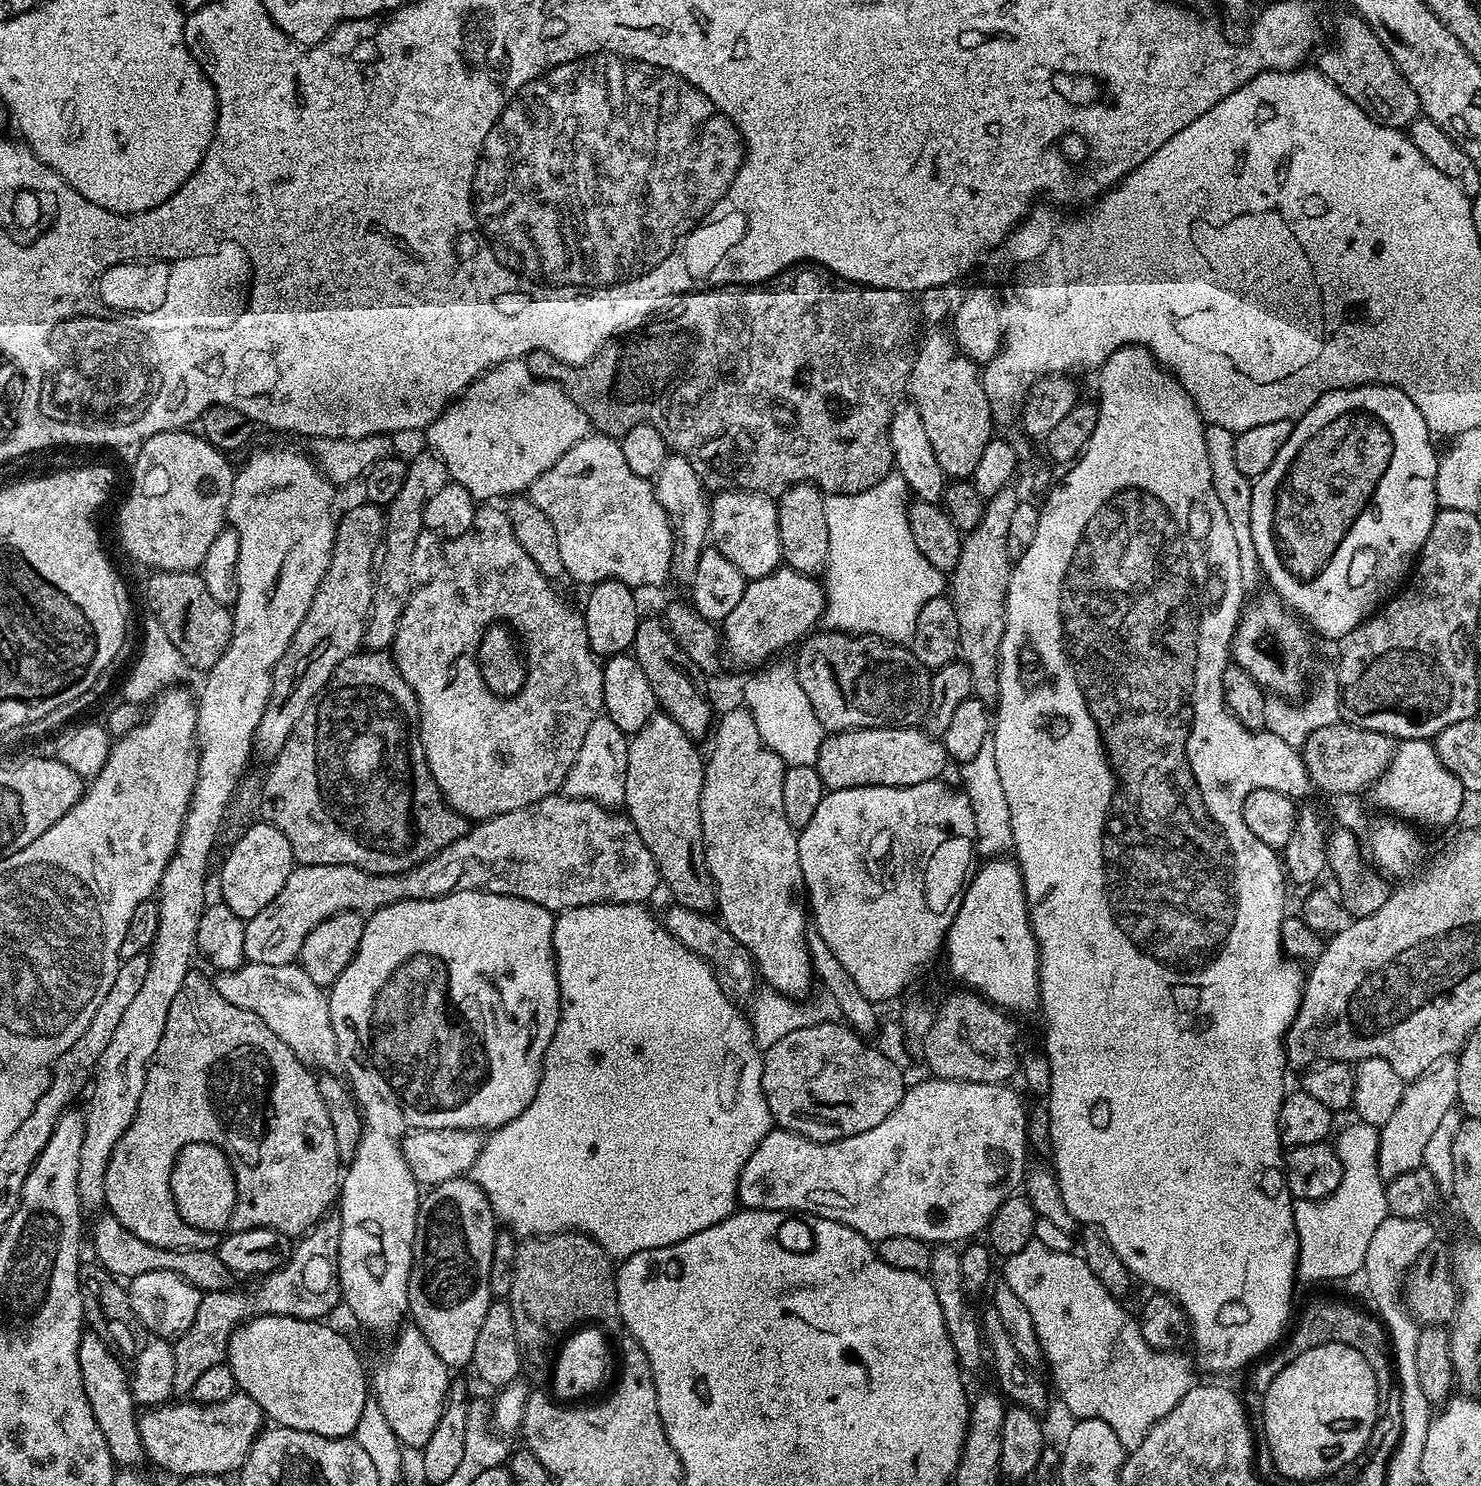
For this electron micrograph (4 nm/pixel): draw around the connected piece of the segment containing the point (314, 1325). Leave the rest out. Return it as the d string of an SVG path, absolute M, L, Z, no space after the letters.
M257 1314L232 1331L226 1363L232 1369L237 1389L254 1398L273 1425L328 1438L351 1437L370 1399L370 1376L364 1373L364 1364L354 1345L351 1339L336 1334L324 1322Z

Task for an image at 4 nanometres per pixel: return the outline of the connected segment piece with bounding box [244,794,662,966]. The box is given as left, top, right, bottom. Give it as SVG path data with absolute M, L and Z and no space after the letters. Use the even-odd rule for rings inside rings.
M557 794L542 798L522 810L510 810L506 814L491 816L489 820L473 823L469 827L467 834L452 842L450 846L446 846L446 850L442 850L438 854L431 856L426 862L422 862L418 866L414 866L410 870L399 872L398 874L370 874L369 872L358 870L354 866L314 866L313 864L301 864L293 867L290 878L286 878L286 886L282 886L282 890L278 890L278 898L274 898L274 902L270 902L270 906L266 906L266 910L254 914L254 918L250 918L245 923L246 946L244 947L244 959L254 964L265 964L266 966L291 964L299 957L302 950L302 942L306 942L306 934L310 934L310 930L314 930L314 926L318 926L318 922L322 922L334 914L338 914L339 912L371 914L380 908L397 904L403 900L433 900L439 896L449 896L452 892L489 892L490 894L498 894L499 896L513 896L514 898L522 898L526 902L534 902L553 914L559 914L568 908L590 906L591 904L644 904L655 894L656 887L658 889L661 887L660 867L654 862L650 850L646 850L646 846L642 842L638 830L632 824L631 820L628 819L627 815L620 814L620 816L615 816L616 814L615 811L605 808L602 804L595 804L592 800L574 800L570 796Z

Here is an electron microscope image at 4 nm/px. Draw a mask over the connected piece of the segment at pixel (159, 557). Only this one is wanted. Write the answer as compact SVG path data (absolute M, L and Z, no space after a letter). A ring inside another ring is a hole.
M162 430L147 437L135 453L132 489L120 508L120 540L124 548L148 570L157 572L194 572L203 565L210 542L226 526L228 499L232 493L234 467L227 455L192 430Z

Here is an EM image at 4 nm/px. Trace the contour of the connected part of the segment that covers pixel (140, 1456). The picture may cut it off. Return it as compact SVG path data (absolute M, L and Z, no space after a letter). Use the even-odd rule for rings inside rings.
M85 1331L80 1337L78 1360L82 1386L86 1390L90 1410L94 1410L94 1422L98 1422L98 1430L102 1430L106 1438L106 1446L110 1446L113 1465L140 1466L136 1464L145 1463L146 1457L138 1434L138 1405L132 1397L130 1372L120 1365L119 1358L108 1347L109 1341L103 1340L94 1331Z

